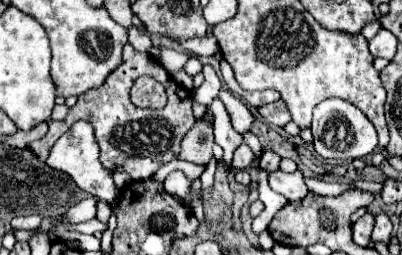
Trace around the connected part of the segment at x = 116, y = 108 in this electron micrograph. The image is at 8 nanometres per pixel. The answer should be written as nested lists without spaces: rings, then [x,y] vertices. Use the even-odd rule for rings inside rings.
[[[130,44],[124,46],[122,64],[114,72],[110,72],[108,80],[100,88],[92,88],[92,90],[80,94],[76,106],[70,108],[70,112],[64,120],[60,120],[60,122],[50,120],[48,134],[40,140],[30,142],[28,150],[32,150],[32,154],[40,162],[46,162],[48,152],[54,146],[54,142],[70,128],[70,124],[74,124],[78,120],[86,120],[92,124],[96,142],[100,146],[100,162],[104,164],[104,168],[124,170],[132,176],[132,180],[148,180],[166,162],[176,160],[182,150],[182,138],[196,124],[196,118],[192,114],[190,92],[186,88],[180,88],[180,84],[176,84],[170,78],[170,74],[158,64],[158,60],[154,56],[136,52]],[[138,76],[152,76],[158,82],[162,82],[162,86],[168,94],[166,108],[140,110],[140,108],[132,106],[130,88]]]

